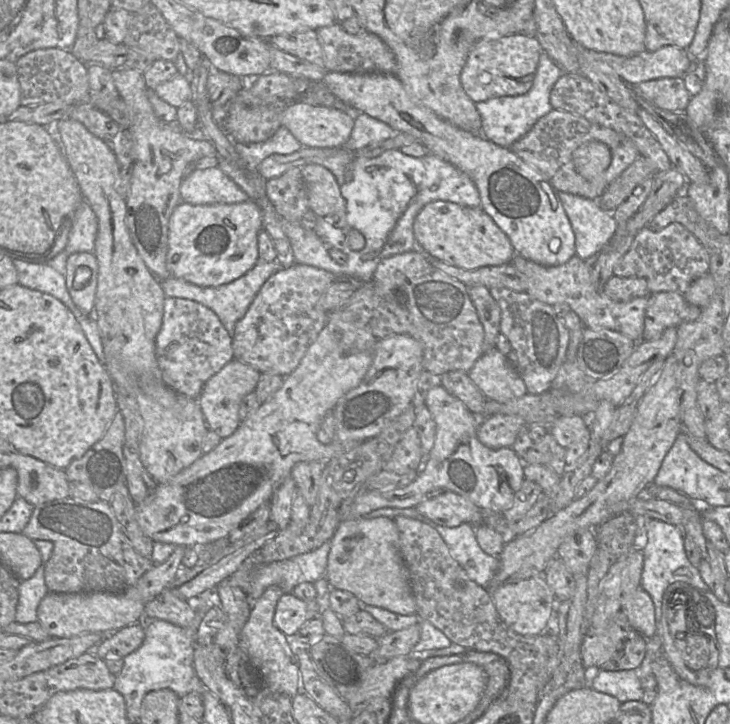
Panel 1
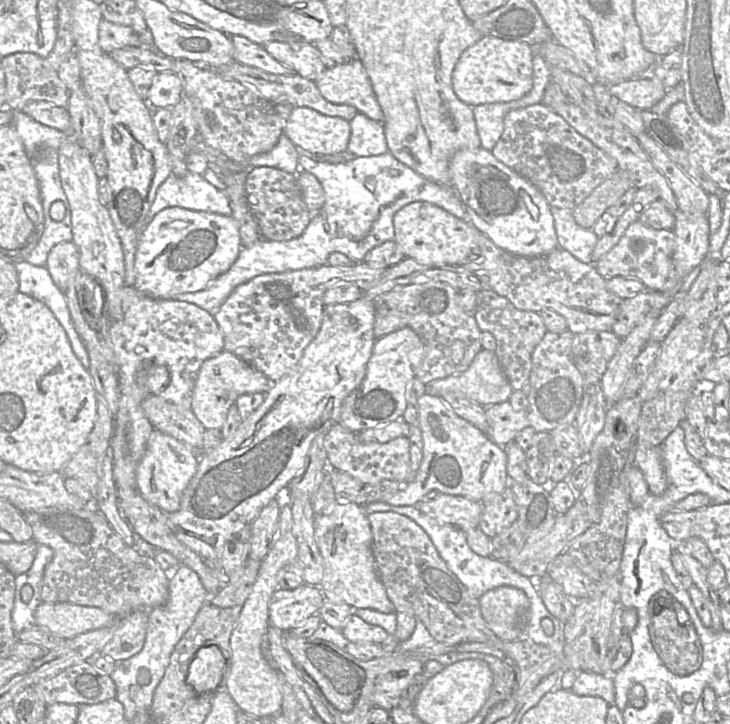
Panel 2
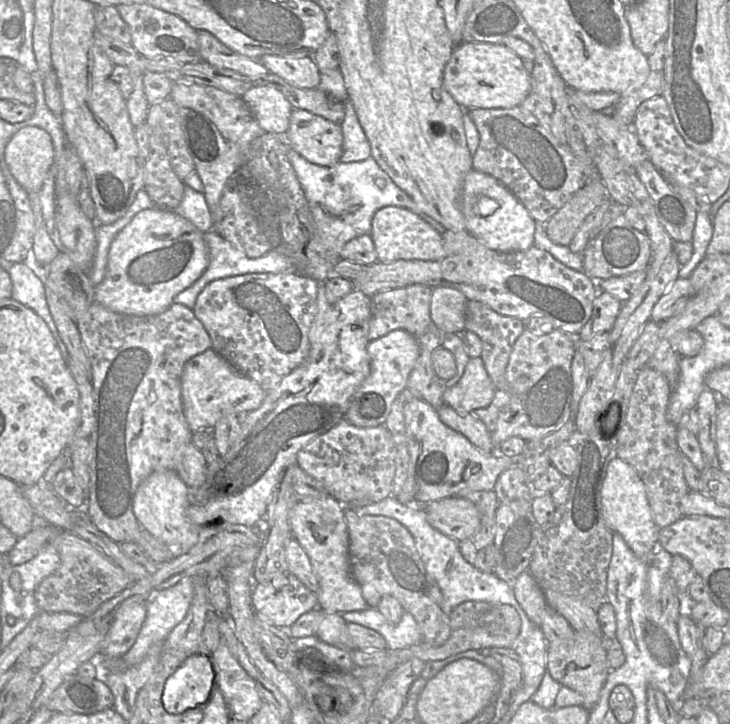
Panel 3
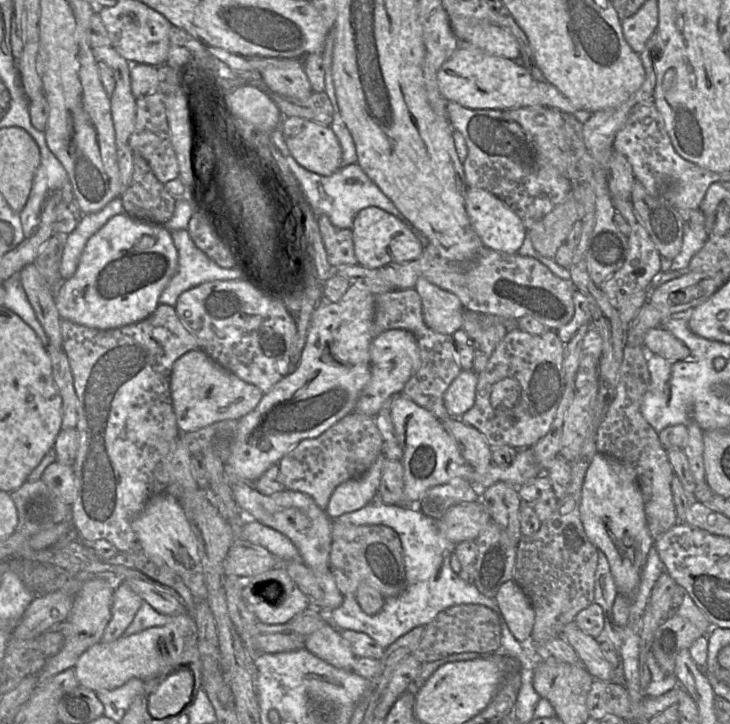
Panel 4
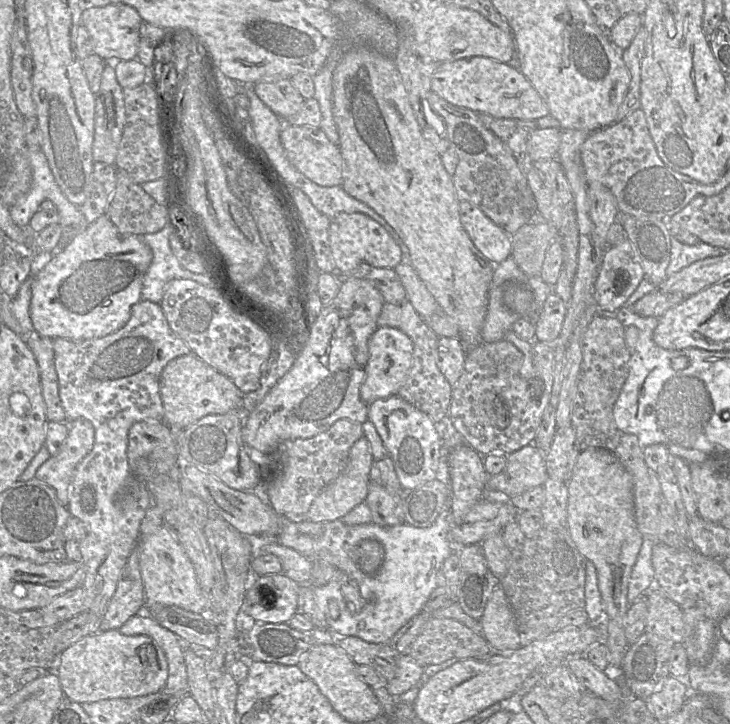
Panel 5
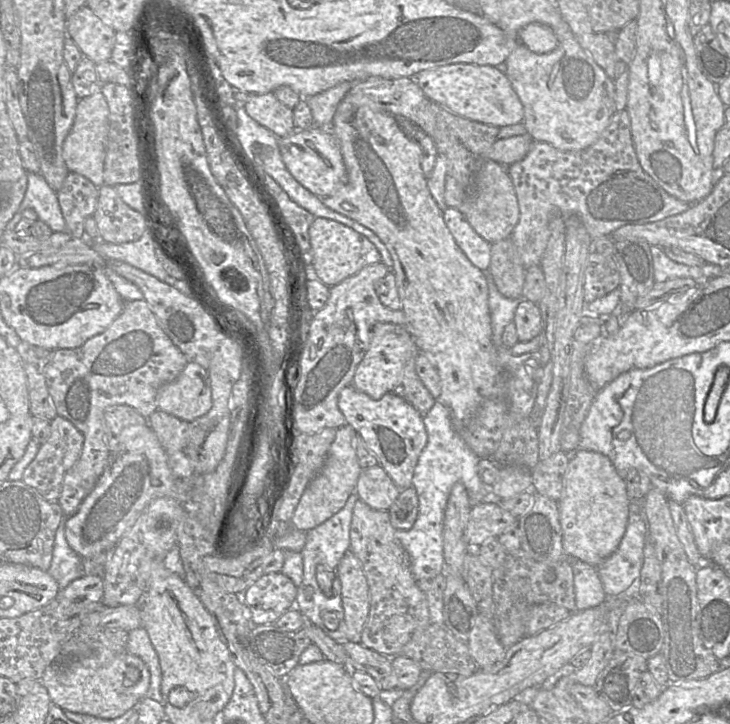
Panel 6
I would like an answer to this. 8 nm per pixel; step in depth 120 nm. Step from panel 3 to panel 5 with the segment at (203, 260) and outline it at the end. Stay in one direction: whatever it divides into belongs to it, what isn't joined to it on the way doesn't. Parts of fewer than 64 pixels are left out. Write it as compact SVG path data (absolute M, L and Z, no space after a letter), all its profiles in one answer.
M103 215L97 218L86 229L74 234L72 239L59 248L49 259L49 261L34 274L31 280L31 299L29 306L29 313L32 322L33 332L43 337L50 338L52 340L56 338L65 338L74 341L84 341L102 338L110 335L119 329L121 329L129 320L132 307L142 300L141 290L143 286L143 278L152 263L153 253L150 247L142 239L143 236L137 235L122 235L110 219Z

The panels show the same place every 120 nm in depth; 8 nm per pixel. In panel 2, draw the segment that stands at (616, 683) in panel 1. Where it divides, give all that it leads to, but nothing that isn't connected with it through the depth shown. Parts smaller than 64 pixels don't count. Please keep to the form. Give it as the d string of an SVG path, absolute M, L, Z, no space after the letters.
M581 671L577 674L576 679L571 687L571 691L577 695L580 696L596 696L605 699L610 705L614 704L615 700L615 689L614 689L614 681L612 678L612 675L615 673L612 673L611 675L608 674L598 674L594 672L588 672L588 671Z

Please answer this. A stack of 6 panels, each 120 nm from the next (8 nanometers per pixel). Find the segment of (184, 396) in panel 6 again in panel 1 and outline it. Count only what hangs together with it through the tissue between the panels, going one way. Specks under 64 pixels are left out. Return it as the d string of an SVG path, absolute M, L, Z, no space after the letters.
M234 358L205 383L197 400L209 430L225 439L239 428L242 423L239 419L240 403L255 390L260 377L261 373L254 367Z

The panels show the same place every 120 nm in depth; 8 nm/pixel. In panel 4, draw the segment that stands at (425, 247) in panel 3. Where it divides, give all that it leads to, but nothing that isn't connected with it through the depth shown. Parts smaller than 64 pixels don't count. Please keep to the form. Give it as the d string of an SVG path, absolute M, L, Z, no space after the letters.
M369 207L359 211L350 230L357 264L365 268L409 263L420 259L423 254L422 243L409 224L380 208Z

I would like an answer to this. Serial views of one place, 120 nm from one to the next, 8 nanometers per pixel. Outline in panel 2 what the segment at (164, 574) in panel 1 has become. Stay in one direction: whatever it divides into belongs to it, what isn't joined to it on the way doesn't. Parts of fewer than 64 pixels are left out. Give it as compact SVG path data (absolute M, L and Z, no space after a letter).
M41 602L35 610L36 624L48 629L64 639L69 639L79 634L104 628L115 621L115 617L101 608L82 606L71 603Z

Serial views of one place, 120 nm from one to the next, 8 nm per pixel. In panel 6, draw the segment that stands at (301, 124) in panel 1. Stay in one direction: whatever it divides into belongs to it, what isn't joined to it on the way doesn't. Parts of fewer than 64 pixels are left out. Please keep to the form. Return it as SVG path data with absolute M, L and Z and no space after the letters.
M313 126L305 130L295 130L279 139L279 147L289 172L311 193L319 197L330 196L345 183L346 167L341 149L330 129Z

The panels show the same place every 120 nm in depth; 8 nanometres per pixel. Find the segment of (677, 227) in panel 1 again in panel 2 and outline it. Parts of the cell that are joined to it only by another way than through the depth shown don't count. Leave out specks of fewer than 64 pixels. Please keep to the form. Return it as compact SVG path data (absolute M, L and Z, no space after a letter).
M640 221L629 225L619 242L594 263L597 272L604 278L628 277L639 279L646 290L664 291L672 271L672 253L675 234L672 229L656 230Z

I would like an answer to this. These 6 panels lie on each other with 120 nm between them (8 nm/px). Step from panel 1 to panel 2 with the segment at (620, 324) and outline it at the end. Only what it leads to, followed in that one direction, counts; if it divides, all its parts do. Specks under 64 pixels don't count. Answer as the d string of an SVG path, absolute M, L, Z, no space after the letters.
M480 235L479 256L473 256L473 259L460 266L478 277L482 290L496 292L520 310L541 312L544 309L551 309L559 313L567 321L567 330L575 335L589 331L611 330L623 301L607 289L605 278L597 272L593 264L583 263L561 248L545 255L525 257L507 252L497 247L489 238Z

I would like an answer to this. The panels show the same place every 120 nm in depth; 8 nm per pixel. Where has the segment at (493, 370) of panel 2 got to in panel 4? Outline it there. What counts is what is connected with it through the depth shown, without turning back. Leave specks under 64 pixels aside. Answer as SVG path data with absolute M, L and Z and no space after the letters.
M462 371L444 393L445 407L452 417L461 417L475 403L478 373Z

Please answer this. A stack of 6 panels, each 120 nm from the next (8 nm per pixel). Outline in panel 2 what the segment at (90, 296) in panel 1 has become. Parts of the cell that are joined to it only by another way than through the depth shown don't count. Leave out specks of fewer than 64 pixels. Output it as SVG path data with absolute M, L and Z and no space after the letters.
M60 242L49 252L45 267L53 281L64 291L80 272L79 250L73 242Z

